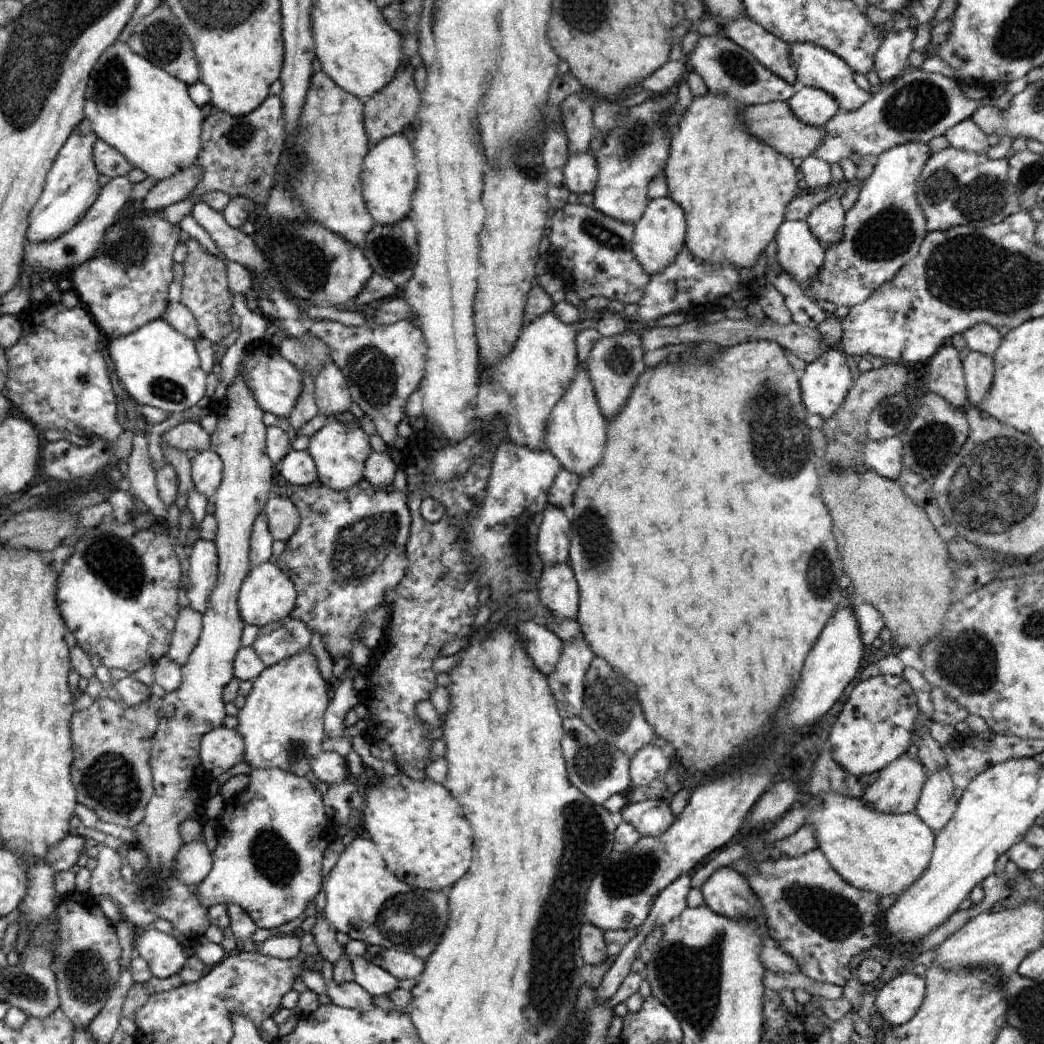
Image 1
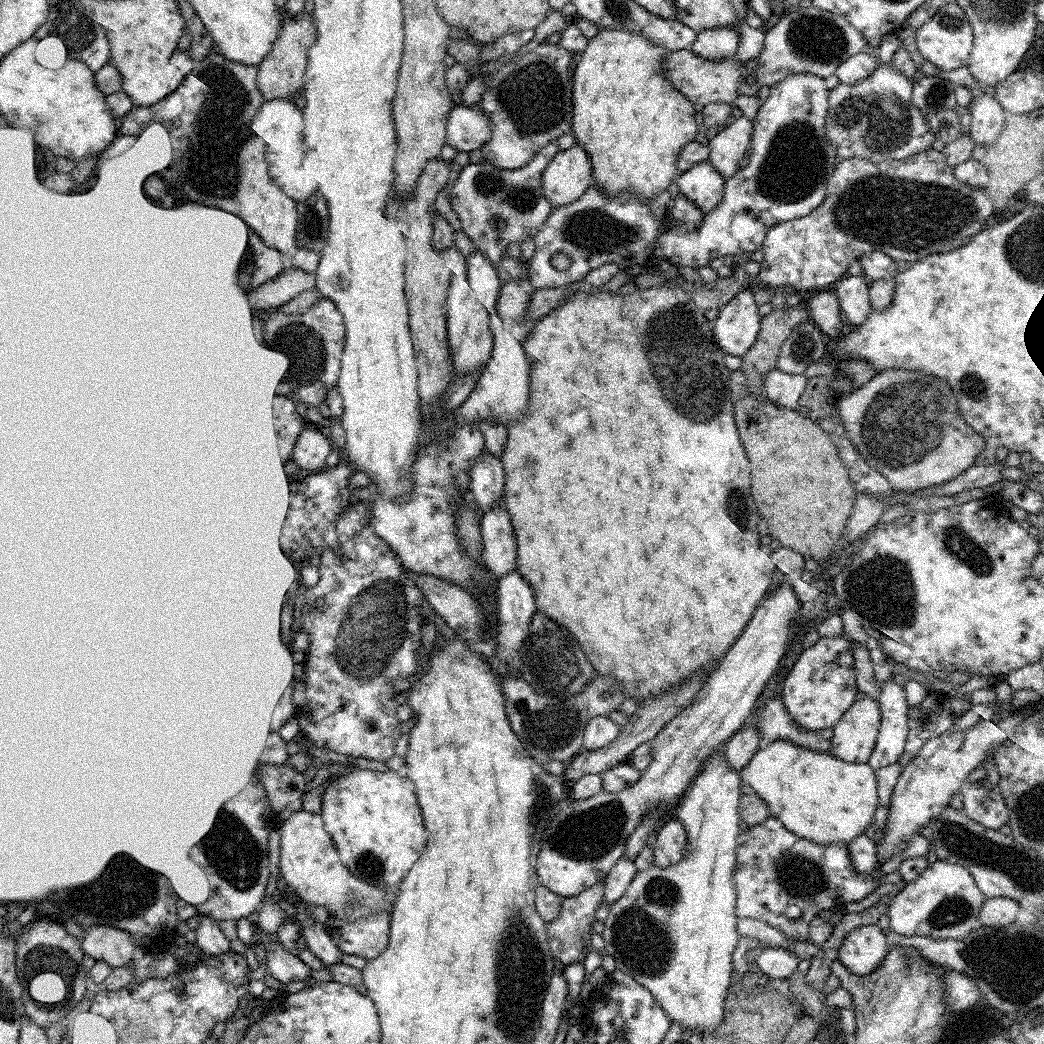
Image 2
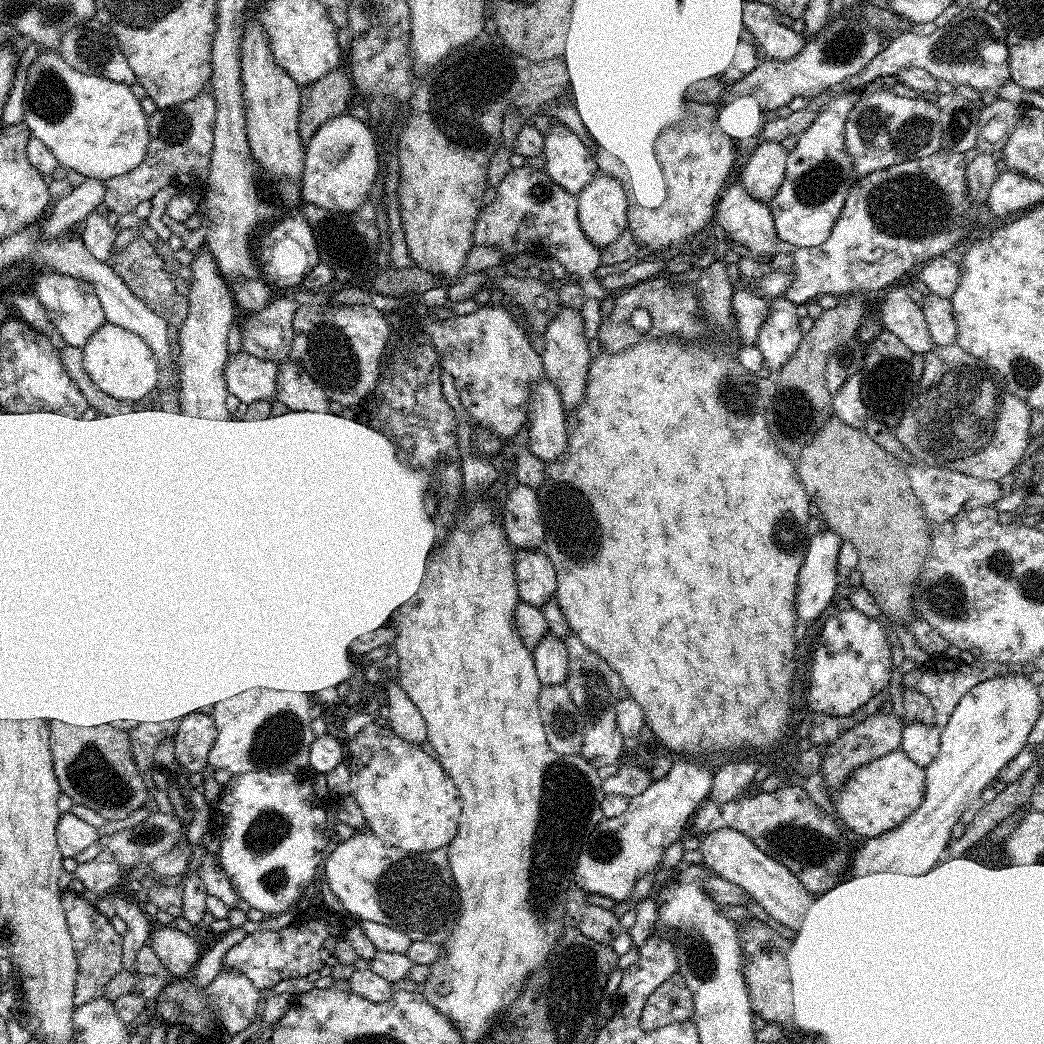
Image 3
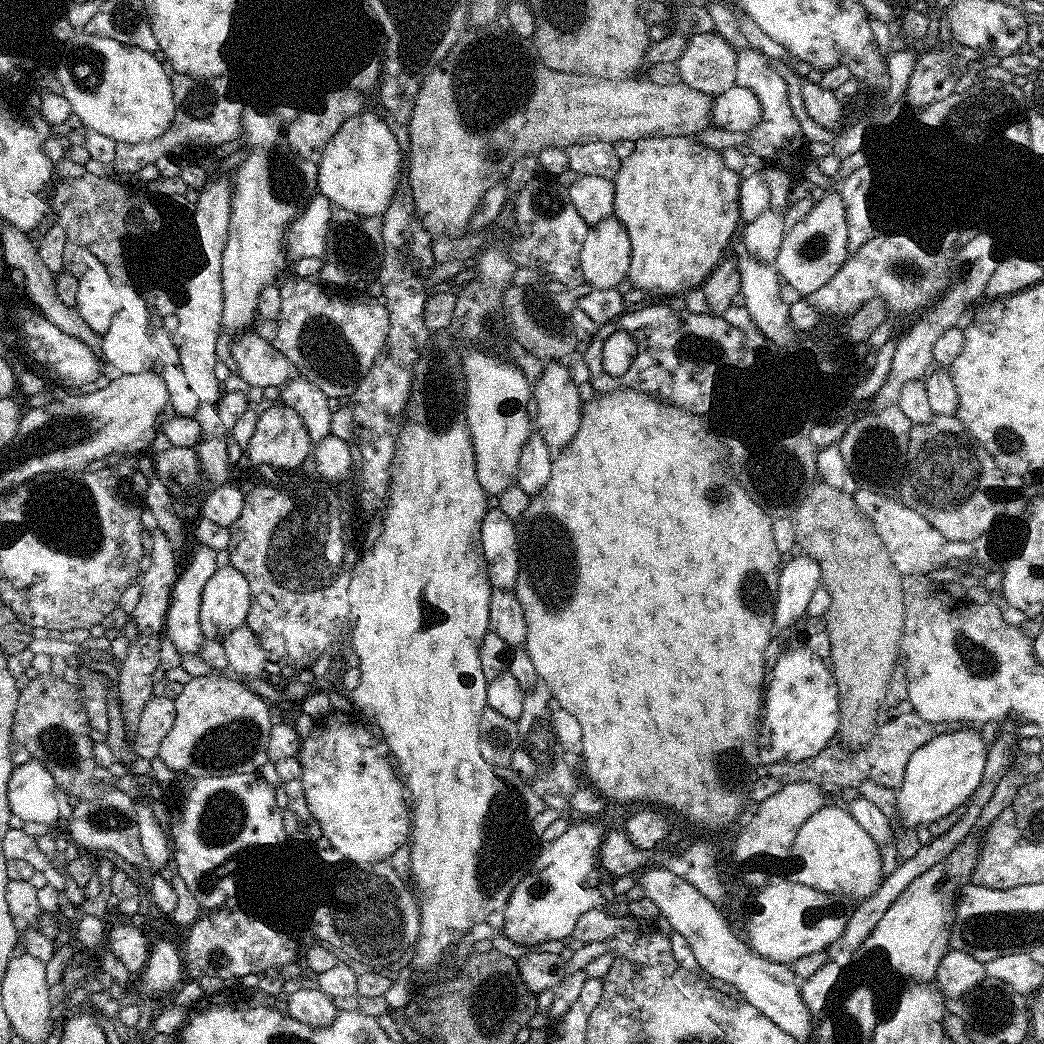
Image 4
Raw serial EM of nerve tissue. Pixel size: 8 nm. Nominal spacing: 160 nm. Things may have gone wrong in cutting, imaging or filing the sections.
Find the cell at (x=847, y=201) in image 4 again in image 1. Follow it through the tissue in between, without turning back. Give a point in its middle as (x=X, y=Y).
(x=956, y=188)

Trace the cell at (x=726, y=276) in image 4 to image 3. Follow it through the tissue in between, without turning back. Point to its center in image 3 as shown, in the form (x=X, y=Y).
(x=677, y=529)

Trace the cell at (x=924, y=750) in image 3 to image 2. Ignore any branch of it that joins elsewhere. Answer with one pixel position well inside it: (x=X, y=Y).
(x=893, y=734)

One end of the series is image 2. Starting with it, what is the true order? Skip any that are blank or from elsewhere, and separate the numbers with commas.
2, 1, 3, 4

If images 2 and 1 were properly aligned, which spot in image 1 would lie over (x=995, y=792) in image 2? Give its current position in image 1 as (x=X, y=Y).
(x=1038, y=845)

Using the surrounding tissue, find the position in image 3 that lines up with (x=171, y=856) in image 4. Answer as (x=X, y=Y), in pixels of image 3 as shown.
(x=229, y=867)

